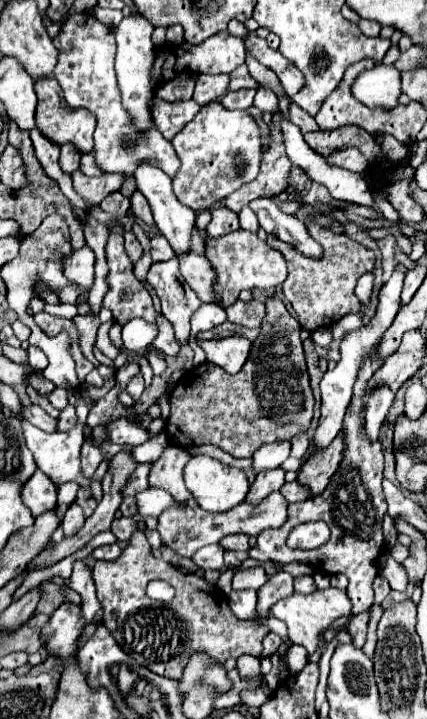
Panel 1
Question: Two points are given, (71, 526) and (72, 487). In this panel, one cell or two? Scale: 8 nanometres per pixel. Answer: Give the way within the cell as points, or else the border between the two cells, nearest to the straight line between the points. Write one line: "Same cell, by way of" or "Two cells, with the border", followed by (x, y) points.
Two cells, with the border (61, 523), (62, 520), (64, 520), (64, 516), (66, 515), (66, 510), (68, 510), (68, 508), (71, 507), (73, 503), (75, 503)

